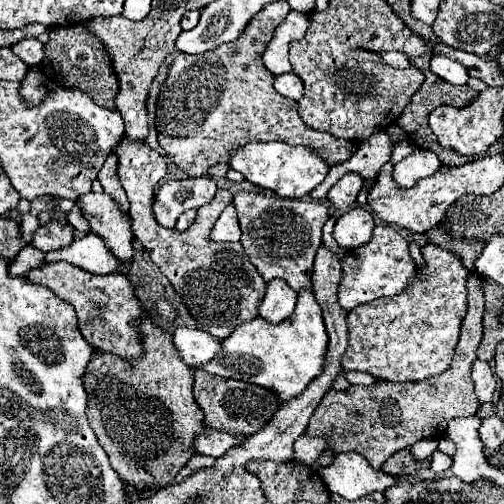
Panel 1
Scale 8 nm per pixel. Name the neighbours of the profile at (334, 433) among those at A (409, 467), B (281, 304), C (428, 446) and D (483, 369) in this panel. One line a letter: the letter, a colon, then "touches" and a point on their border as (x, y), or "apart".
A: touches (394, 453)
B: apart
C: touches (423, 439)
D: touches (473, 382)

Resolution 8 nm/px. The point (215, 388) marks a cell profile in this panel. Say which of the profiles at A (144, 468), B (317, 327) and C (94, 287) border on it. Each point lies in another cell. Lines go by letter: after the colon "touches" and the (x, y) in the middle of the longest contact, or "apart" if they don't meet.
A: touches (196, 400)
B: touches (241, 380)
C: apart

